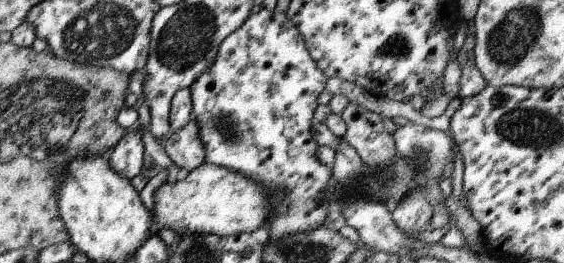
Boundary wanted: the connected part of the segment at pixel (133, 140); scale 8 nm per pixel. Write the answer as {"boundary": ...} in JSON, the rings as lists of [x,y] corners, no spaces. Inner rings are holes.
{"boundary":[[[136,128],[134,132],[128,130],[128,134],[122,136],[122,140],[118,140],[118,144],[108,152],[110,170],[122,176],[124,180],[132,180],[134,176],[142,174],[142,156],[144,156],[144,148],[140,142],[142,130],[144,128]]]}

